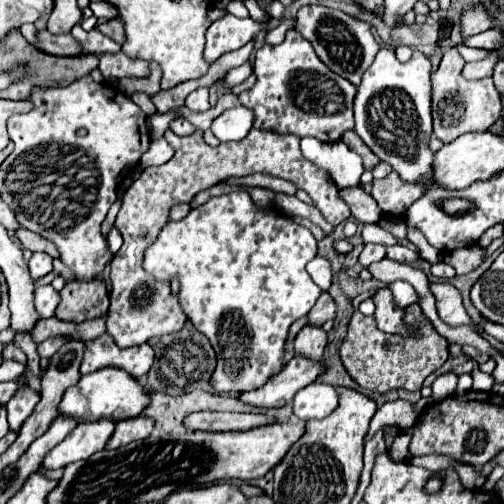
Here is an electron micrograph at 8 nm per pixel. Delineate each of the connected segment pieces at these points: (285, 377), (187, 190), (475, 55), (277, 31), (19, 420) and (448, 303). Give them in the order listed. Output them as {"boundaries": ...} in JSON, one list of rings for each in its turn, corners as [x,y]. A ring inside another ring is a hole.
{"boundaries":[[[[294,357],[290,363],[282,367],[280,373],[272,375],[262,385],[262,389],[240,393],[240,401],[254,407],[264,407],[264,409],[282,407],[288,401],[292,401],[292,397],[302,387],[306,387],[308,383],[314,383],[314,379],[322,373],[322,369],[324,369],[322,361],[316,363],[304,357]]],[[[170,129],[164,133],[164,139],[172,145],[172,149],[176,151],[174,157],[170,161],[166,161],[160,167],[148,167],[142,171],[142,175],[126,189],[124,193],[124,201],[122,207],[118,211],[116,217],[116,227],[120,229],[122,237],[124,237],[124,245],[120,247],[120,251],[114,255],[110,267],[110,281],[112,281],[112,291],[110,291],[110,311],[106,317],[106,333],[116,341],[116,345],[120,347],[132,347],[132,345],[142,345],[148,343],[152,337],[162,337],[168,333],[176,333],[184,327],[184,323],[188,321],[186,315],[180,311],[178,299],[176,295],[170,293],[170,285],[160,285],[158,281],[154,281],[152,277],[148,277],[142,269],[142,253],[144,249],[156,239],[158,231],[162,229],[162,225],[168,221],[168,211],[172,205],[178,203],[190,203],[190,199],[198,193],[204,191],[228,177],[242,177],[242,175],[252,175],[252,173],[268,173],[268,175],[276,175],[280,179],[292,181],[298,189],[304,189],[310,199],[314,201],[314,207],[318,207],[318,211],[324,215],[324,219],[332,225],[340,225],[342,221],[346,221],[350,217],[350,209],[344,201],[340,201],[338,197],[338,187],[330,181],[328,173],[314,167],[310,161],[304,159],[302,151],[300,151],[300,137],[292,135],[292,133],[268,133],[264,129],[250,129],[248,137],[244,137],[244,141],[230,141],[230,143],[220,143],[218,147],[210,147],[204,143],[202,139],[202,131],[194,131],[188,137],[178,137],[174,135]]],[[[464,44],[455,45],[466,62],[481,60],[488,55],[488,50],[482,48],[471,48]]],[[[284,19],[284,21],[276,23],[274,27],[268,29],[268,33],[266,33],[266,43],[270,43],[270,45],[282,43],[282,41],[284,41],[284,33],[286,33],[290,27],[294,27],[294,19]]],[[[24,385],[24,389],[20,389],[20,393],[16,393],[16,397],[12,397],[12,401],[8,401],[6,405],[10,429],[18,431],[34,411],[38,401],[40,401],[40,393],[34,391],[30,385]]],[[[432,283],[430,289],[436,297],[436,309],[438,309],[438,315],[444,323],[448,323],[450,327],[468,325],[470,329],[476,331],[476,325],[472,323],[470,315],[466,313],[466,309],[462,305],[460,291],[454,285],[450,285],[450,283]]]]}

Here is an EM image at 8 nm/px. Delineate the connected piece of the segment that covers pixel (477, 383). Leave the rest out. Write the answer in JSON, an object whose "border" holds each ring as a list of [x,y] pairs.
{"border":[[[467,356],[466,358],[471,360],[474,365],[473,372],[471,372],[473,379],[472,389],[476,391],[490,391],[494,385],[494,379],[492,375],[483,373],[479,369],[479,363],[475,359]]]}

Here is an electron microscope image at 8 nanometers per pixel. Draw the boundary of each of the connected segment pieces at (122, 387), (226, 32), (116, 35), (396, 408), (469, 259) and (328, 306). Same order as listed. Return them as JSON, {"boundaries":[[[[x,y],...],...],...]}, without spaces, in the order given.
{"boundaries":[[[[106,367],[94,373],[82,375],[80,383],[64,393],[58,415],[76,417],[76,421],[98,421],[100,417],[110,421],[122,421],[122,419],[140,415],[146,405],[148,405],[148,393],[138,385],[136,379],[132,379],[122,369]]],[[[264,9],[264,23],[254,21],[252,17],[238,19],[230,13],[226,13],[222,19],[214,21],[208,31],[206,31],[206,49],[204,49],[204,59],[208,63],[214,63],[220,55],[240,49],[246,45],[250,39],[254,39],[260,31],[266,31],[270,25],[270,15]]],[[[112,19],[106,21],[102,25],[98,25],[98,31],[102,31],[104,35],[108,35],[110,39],[116,39],[120,45],[126,41],[126,33],[124,33],[124,23],[120,19]]],[[[402,399],[392,401],[392,403],[384,403],[370,421],[366,441],[370,441],[376,435],[376,431],[386,425],[398,425],[400,429],[408,429],[414,423],[416,423],[416,415],[412,411],[412,403],[402,401]]],[[[472,245],[472,247],[464,247],[464,249],[456,249],[444,255],[444,261],[450,263],[458,275],[462,273],[470,273],[472,269],[476,269],[482,261],[484,261],[484,251],[480,245]]],[[[324,291],[324,293],[318,297],[316,305],[310,309],[310,313],[308,313],[308,323],[310,323],[310,325],[324,325],[324,321],[334,319],[334,315],[336,315],[336,305],[334,305],[330,293]]]]}

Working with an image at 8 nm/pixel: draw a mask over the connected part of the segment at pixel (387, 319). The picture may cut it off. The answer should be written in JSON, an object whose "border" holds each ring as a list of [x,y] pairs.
{"border":[[[382,287],[382,289],[376,289],[376,293],[372,295],[372,301],[376,305],[376,321],[378,321],[378,329],[384,331],[384,333],[400,333],[400,335],[406,335],[410,333],[412,329],[404,325],[402,317],[398,315],[398,311],[402,311],[404,315],[404,309],[398,309],[392,301],[392,293],[388,287]]]}

